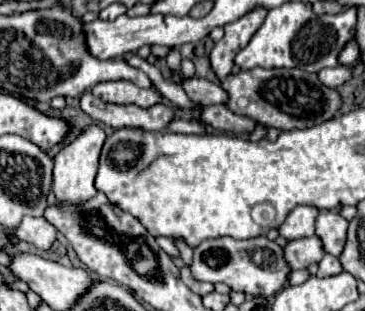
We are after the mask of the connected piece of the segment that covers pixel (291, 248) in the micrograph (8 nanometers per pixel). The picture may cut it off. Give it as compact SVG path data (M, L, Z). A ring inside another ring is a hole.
M319 236L297 238L285 246L285 258L293 270L307 268L313 262L319 262L323 256L325 252L323 252L323 244L319 244Z

